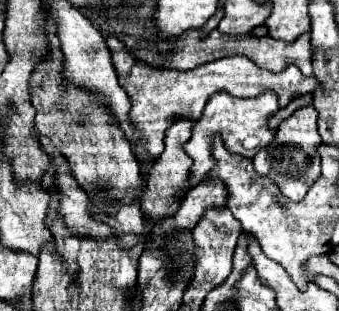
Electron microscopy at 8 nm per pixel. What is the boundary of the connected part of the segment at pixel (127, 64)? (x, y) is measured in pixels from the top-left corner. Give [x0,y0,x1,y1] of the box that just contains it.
[105,36,319,160]

